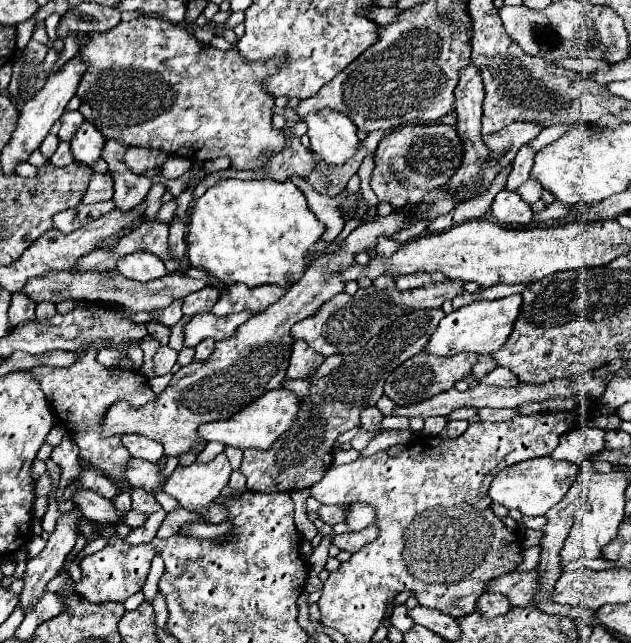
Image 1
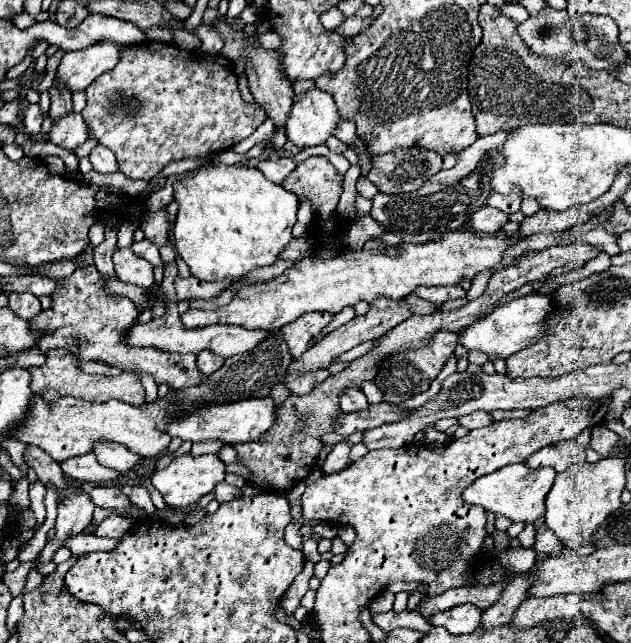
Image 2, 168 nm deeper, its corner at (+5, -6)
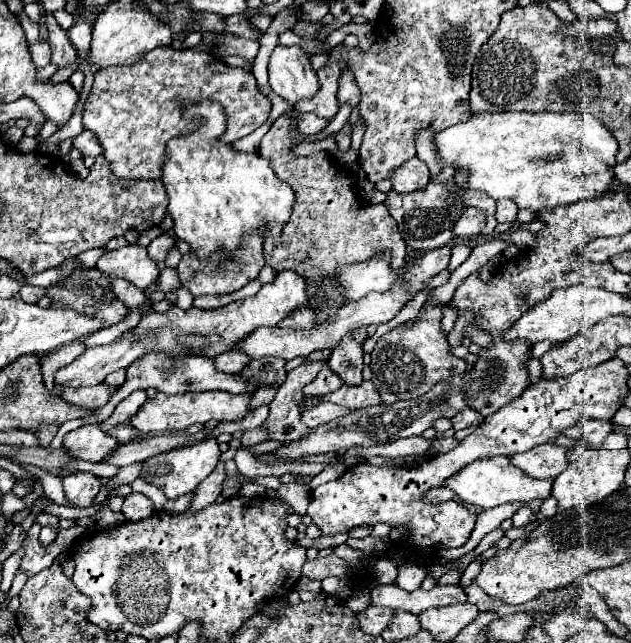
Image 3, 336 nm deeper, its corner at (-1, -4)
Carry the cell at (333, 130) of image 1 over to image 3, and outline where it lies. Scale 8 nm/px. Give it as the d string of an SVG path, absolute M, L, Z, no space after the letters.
M277 46L269 58L269 86L295 108L299 100L311 100L319 92L319 78L299 46Z

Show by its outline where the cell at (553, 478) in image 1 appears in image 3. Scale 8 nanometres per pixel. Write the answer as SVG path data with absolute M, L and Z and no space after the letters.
M495 456L495 458L481 458L477 462L471 462L463 470L459 470L455 476L451 476L445 482L445 486L449 486L463 502L475 504L479 508L493 508L493 506L509 504L509 502L521 502L521 504L529 504L533 500L543 502L551 496L553 480L531 478L523 474L523 470L519 470L517 466L511 466L509 458Z

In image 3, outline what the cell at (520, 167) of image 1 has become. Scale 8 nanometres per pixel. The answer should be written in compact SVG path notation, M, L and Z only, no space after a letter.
M509 200L497 202L495 218L497 218L497 222L513 222L513 220L517 220L517 206L513 202L509 202Z

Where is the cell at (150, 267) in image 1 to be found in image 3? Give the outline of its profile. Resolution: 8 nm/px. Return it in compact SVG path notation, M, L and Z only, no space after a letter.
M123 246L113 252L107 252L97 260L97 268L101 272L113 272L131 284L145 290L159 278L159 268L147 256L147 250L141 246Z

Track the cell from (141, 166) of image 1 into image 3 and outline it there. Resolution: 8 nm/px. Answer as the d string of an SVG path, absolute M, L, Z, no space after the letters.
M83 130L79 136L73 138L73 146L79 148L79 152L83 156L101 156L103 154L103 146L99 146L99 140L95 138L95 134L91 134L89 130Z

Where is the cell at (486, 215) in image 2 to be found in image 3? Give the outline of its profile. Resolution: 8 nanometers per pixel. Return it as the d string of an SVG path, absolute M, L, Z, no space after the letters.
M467 208L463 212L463 216L455 222L455 230L453 234L459 238L467 238L467 236L479 236L479 232L485 228L485 212L479 208Z

